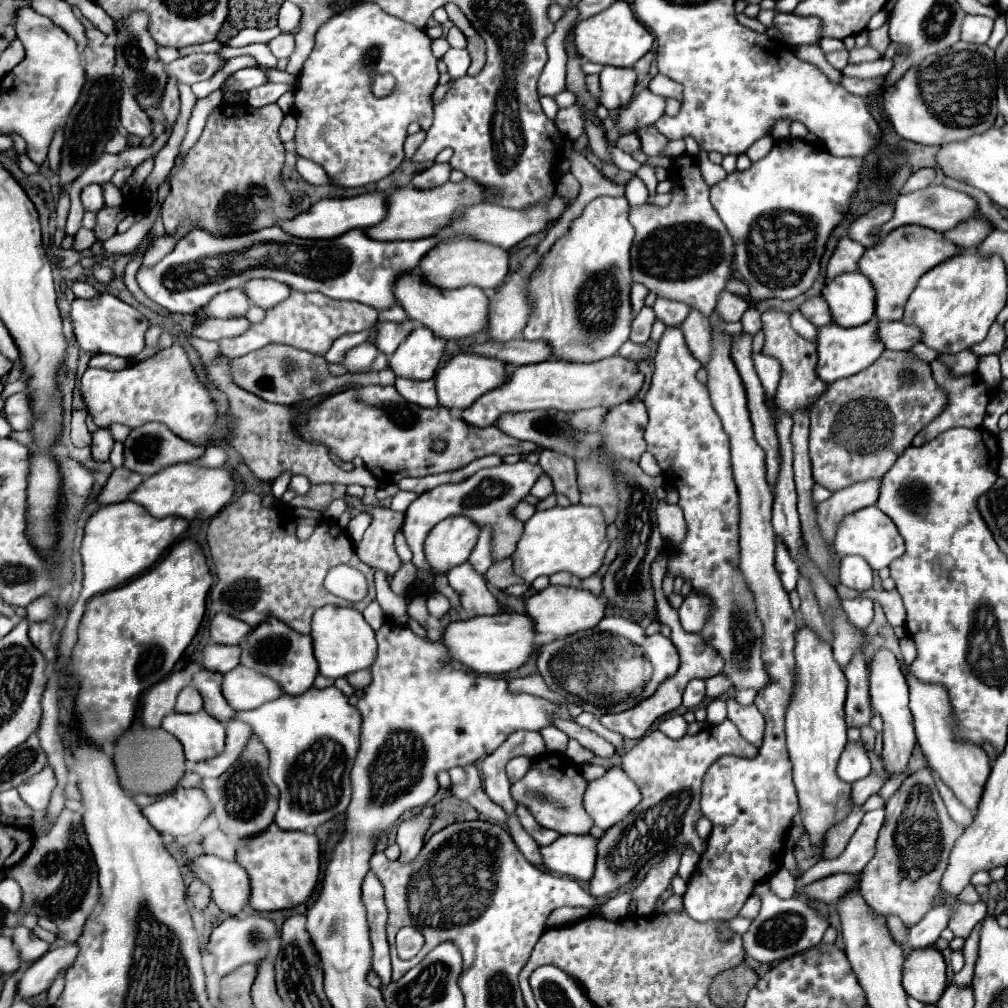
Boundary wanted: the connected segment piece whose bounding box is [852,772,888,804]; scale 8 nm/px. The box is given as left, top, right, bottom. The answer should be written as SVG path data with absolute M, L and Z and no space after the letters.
M888 772L884 774L868 774L866 778L858 780L856 784L852 784L852 796L854 796L854 804L862 804L868 800L868 796L876 794L878 788L884 786L888 778Z

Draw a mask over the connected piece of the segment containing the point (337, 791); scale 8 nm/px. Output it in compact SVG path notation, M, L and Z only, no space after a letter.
M308 688L300 696L280 696L260 708L248 712L236 712L236 720L252 726L254 734L270 748L270 778L280 788L280 808L274 822L282 830L310 830L326 820L344 814L350 804L350 768L360 748L362 720L358 710L348 704L348 698L336 688Z

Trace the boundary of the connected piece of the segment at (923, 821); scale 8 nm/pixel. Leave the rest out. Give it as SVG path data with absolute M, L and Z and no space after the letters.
M922 768L910 774L886 802L886 820L880 828L876 854L860 874L860 896L874 912L882 916L896 914L906 926L916 924L934 908L934 900L942 898L942 902L952 908L948 928L954 936L968 938L972 928L986 916L986 904L966 904L954 894L946 894L940 886L942 874L948 868L948 856L960 834L962 828L948 816L932 772Z

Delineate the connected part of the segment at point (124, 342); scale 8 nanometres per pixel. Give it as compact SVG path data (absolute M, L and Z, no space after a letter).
M98 294L90 300L76 298L72 302L70 320L74 326L74 336L78 346L90 354L114 354L122 358L134 358L144 350L144 332L148 330L148 320L126 302L114 298L112 294Z

